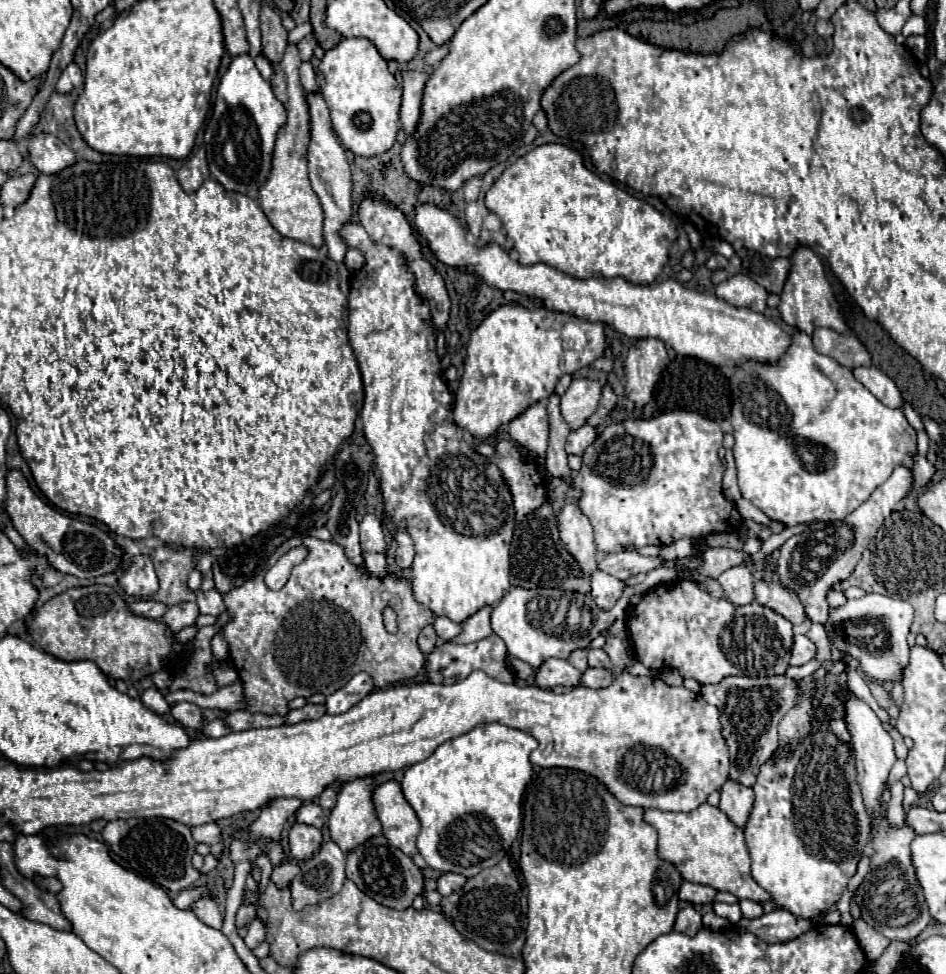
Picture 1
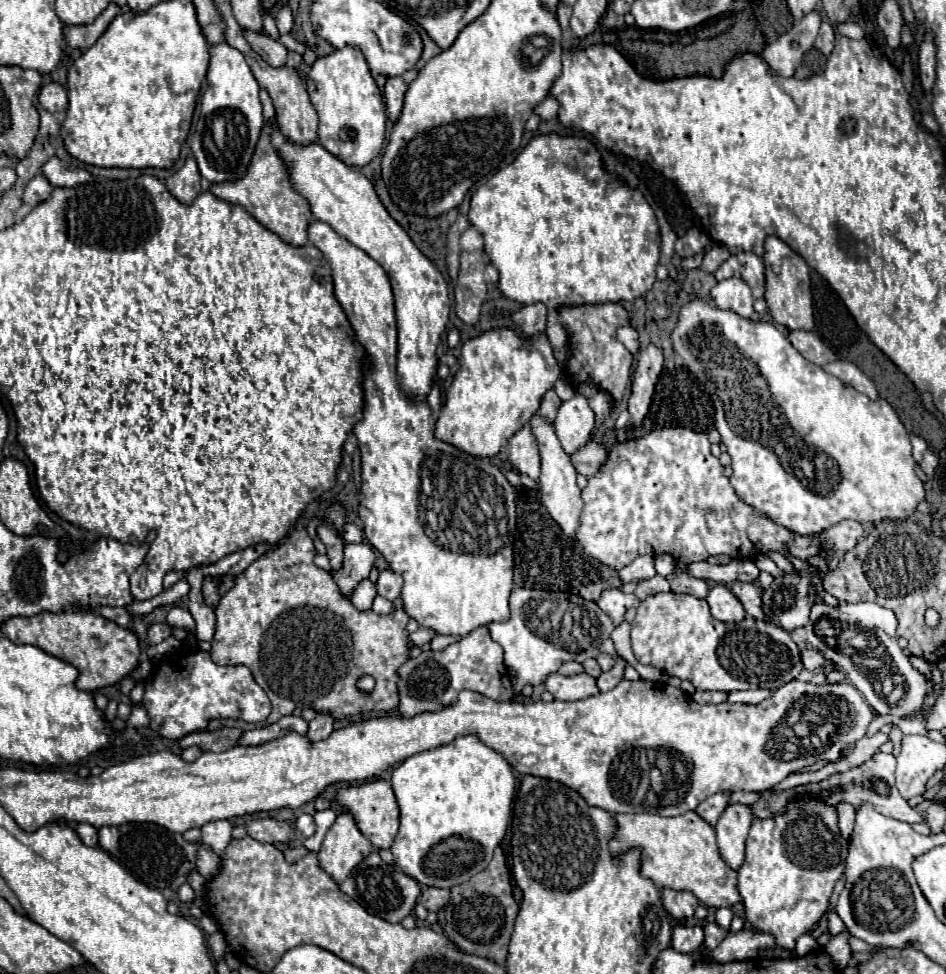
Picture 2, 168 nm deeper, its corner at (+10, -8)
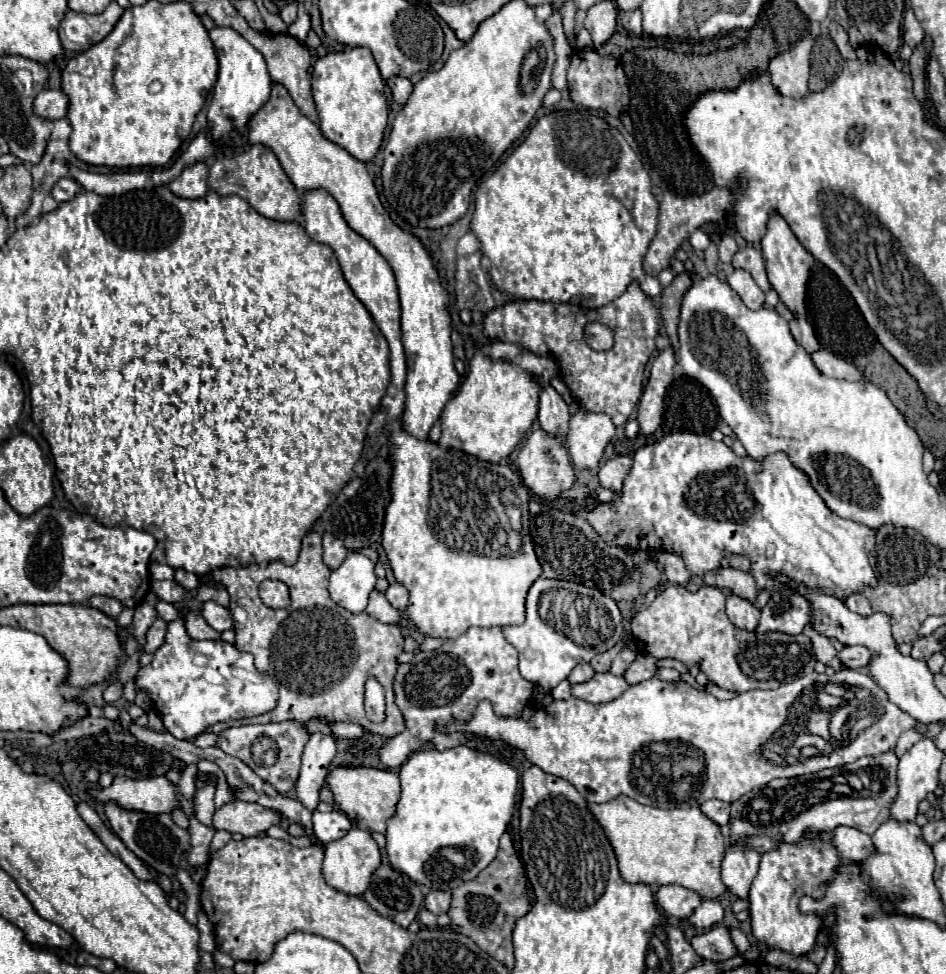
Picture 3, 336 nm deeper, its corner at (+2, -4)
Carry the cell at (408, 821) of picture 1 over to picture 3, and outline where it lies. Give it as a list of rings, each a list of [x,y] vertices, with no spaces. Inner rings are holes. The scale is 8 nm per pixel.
[[[334,768],[328,776],[328,786],[334,794],[338,808],[358,826],[370,832],[386,832],[386,822],[396,814],[400,800],[398,774],[376,768]]]

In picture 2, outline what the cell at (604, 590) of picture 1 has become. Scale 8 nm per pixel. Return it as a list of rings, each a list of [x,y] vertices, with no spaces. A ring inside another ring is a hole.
[[[612,588],[612,590],[602,592],[602,596],[600,596],[600,600],[596,604],[600,608],[608,608],[608,612],[610,612],[610,608],[624,608],[624,612],[626,612],[626,608],[638,606],[640,600],[634,594],[624,594],[622,590]]]

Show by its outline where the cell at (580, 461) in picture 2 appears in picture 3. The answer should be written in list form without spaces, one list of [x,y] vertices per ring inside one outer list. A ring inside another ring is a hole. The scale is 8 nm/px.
[[[616,456],[608,462],[604,462],[598,470],[598,478],[600,478],[600,484],[604,488],[610,488],[612,492],[618,492],[622,488],[622,480],[628,472],[632,464],[632,458],[630,456]]]

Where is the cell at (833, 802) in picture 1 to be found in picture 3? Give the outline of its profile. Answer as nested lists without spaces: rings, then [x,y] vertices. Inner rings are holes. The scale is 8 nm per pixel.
[[[804,832],[796,844],[778,844],[770,852],[762,854],[760,870],[750,886],[750,922],[752,934],[758,942],[770,948],[780,948],[792,954],[808,954],[822,928],[816,916],[804,916],[798,902],[800,896],[824,896],[824,880],[836,876],[836,868],[842,864],[840,852],[832,842],[834,832]]]

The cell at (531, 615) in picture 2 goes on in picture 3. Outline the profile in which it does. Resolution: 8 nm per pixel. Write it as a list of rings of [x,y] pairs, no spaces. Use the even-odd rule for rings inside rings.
[[[538,578],[526,596],[526,622],[502,630],[506,640],[518,650],[520,674],[528,682],[552,690],[568,678],[576,664],[590,662],[592,656],[618,644],[622,638],[622,614],[616,602],[596,588]]]

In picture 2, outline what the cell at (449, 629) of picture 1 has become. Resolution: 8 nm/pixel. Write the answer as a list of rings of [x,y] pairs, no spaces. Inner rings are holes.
[[[418,628],[416,632],[412,632],[412,634],[408,636],[408,642],[410,642],[412,646],[424,646],[424,644],[428,644],[428,642],[430,642],[434,636],[436,636],[436,634],[434,634],[432,630]]]

